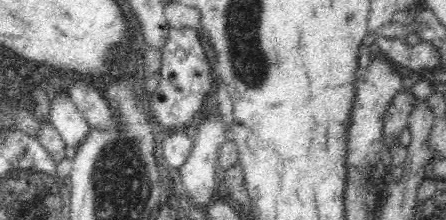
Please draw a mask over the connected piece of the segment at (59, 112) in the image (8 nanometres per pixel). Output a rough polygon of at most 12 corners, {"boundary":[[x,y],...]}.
{"boundary":[[66,93],[50,101],[52,126],[77,148],[91,129]]}

